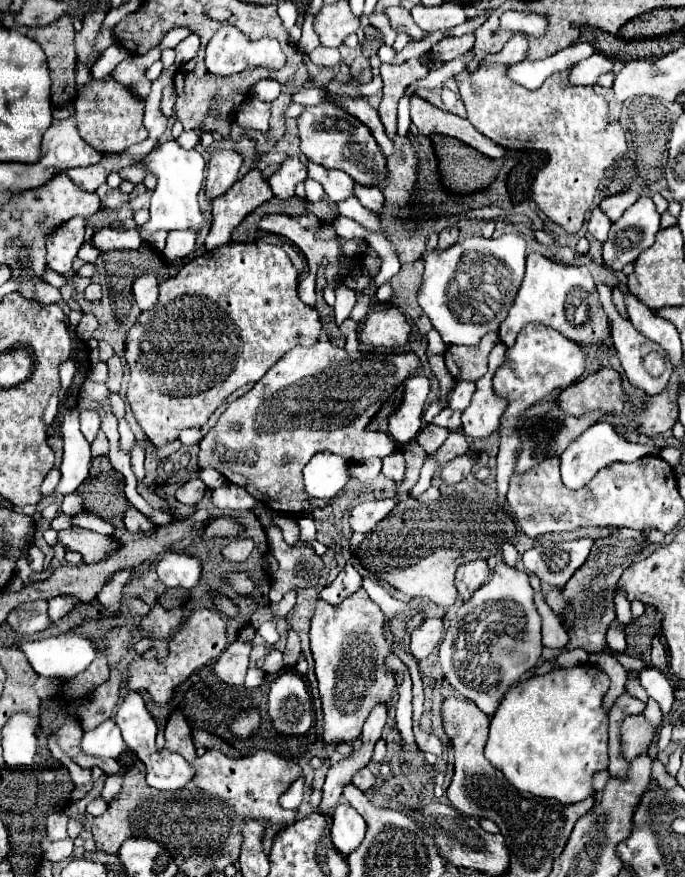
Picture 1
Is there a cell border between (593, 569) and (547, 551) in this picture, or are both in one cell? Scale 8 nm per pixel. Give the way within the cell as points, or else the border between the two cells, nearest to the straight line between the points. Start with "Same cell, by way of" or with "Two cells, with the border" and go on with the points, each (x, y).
Two cells, with the border (564, 587), (568, 583), (568, 580), (571, 580), (572, 576), (586, 563), (586, 560), (588, 559), (588, 556), (590, 555), (592, 549), (593, 541)

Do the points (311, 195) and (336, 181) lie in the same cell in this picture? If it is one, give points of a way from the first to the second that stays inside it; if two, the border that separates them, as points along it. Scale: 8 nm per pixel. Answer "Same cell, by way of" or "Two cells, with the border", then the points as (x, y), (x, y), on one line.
Two cells, with the border (307, 177), (311, 178), (312, 180), (316, 180), (316, 182), (322, 184), (322, 186), (324, 187), (325, 194)

